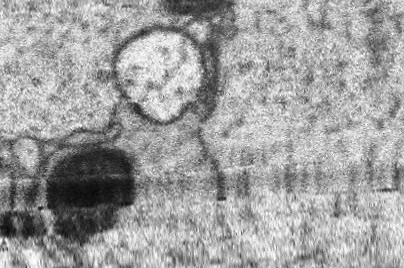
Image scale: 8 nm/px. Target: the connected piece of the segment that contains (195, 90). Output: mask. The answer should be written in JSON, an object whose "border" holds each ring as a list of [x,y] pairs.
{"border":[[[152,30],[126,42],[114,60],[116,84],[130,104],[150,122],[170,122],[178,118],[190,102],[198,102],[204,88],[206,70],[200,46],[180,30]]]}

